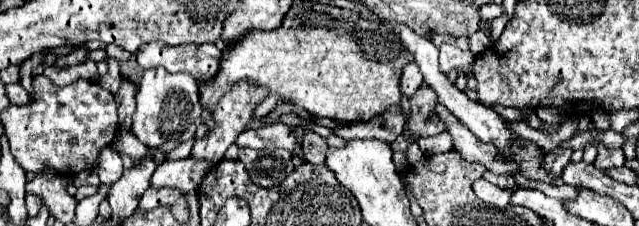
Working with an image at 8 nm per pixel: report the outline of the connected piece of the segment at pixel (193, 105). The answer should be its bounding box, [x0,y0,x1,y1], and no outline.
[132,67,202,149]

